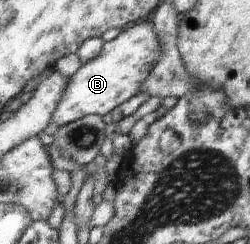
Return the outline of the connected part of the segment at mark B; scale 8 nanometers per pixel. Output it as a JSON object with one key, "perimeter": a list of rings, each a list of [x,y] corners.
{"perimeter":[[[149,21],[134,26],[126,26],[122,32],[109,42],[104,42],[102,50],[91,61],[81,64],[70,78],[58,106],[52,112],[50,122],[62,127],[90,115],[104,116],[116,106],[124,104],[136,95],[155,68],[161,55],[159,36]]]}

